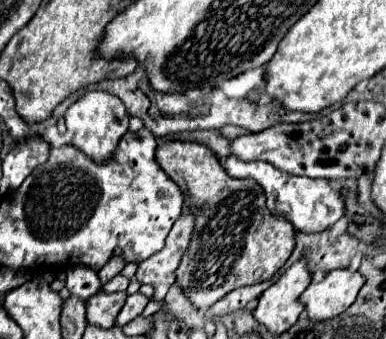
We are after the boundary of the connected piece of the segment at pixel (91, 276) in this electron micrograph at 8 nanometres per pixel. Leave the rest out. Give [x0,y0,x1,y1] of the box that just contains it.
[66,265,100,299]

